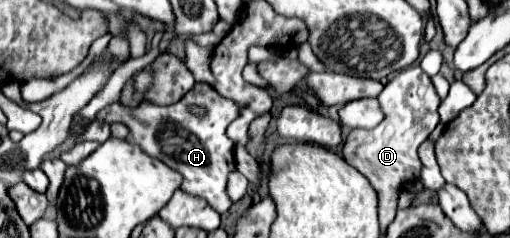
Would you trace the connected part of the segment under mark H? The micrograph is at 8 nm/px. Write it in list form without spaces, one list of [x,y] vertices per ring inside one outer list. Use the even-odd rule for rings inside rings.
[[[196,83],[194,89],[190,89],[178,103],[162,107],[150,101],[142,101],[136,109],[128,109],[120,103],[114,103],[102,109],[96,119],[106,123],[126,123],[132,133],[132,141],[138,143],[144,153],[162,159],[162,163],[166,163],[184,177],[180,185],[182,191],[202,197],[218,213],[226,213],[232,207],[232,201],[226,193],[226,181],[236,167],[234,143],[228,139],[226,127],[236,117],[238,107],[230,99],[218,95],[208,83]],[[190,107],[202,107],[204,115],[194,115]]]

